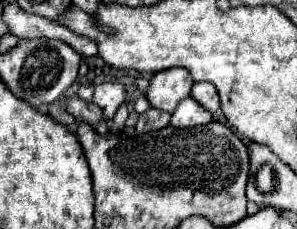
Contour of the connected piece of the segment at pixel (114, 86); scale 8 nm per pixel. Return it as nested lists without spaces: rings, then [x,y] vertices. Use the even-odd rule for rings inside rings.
[[[101,82],[95,86],[93,102],[105,110],[107,118],[113,118],[117,108],[125,102],[125,86],[121,82]]]

